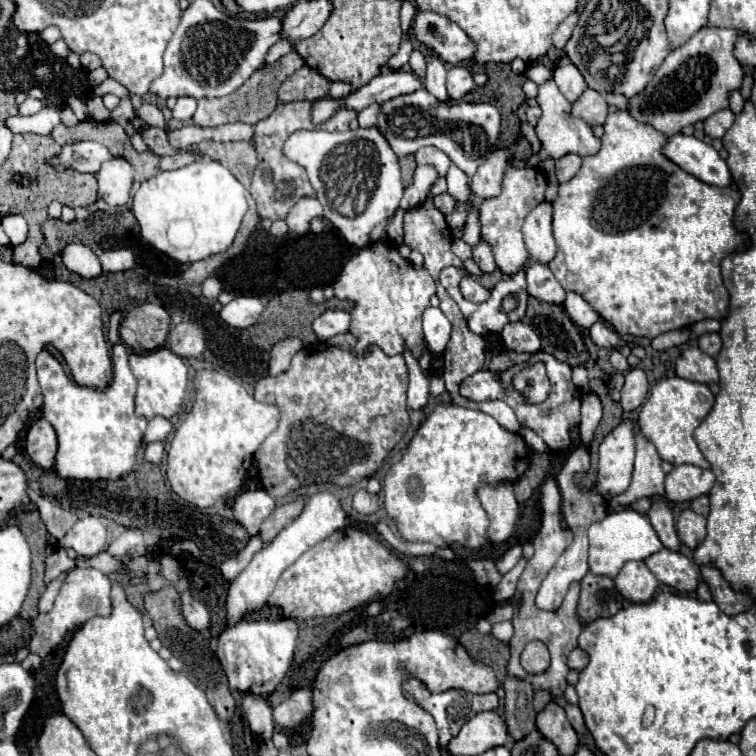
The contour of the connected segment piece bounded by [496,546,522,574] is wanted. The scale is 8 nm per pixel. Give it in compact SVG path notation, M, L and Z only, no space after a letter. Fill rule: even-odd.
M512 546L498 562L496 562L496 568L500 574L506 574L508 570L512 570L516 566L516 562L522 558L522 548L520 546Z

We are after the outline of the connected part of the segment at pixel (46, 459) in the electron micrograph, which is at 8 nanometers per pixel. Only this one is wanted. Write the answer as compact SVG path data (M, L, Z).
M36 420L30 430L28 430L28 436L26 436L26 454L30 456L30 460L44 468L44 470L50 470L54 466L54 456L56 456L56 432L54 428L44 420Z

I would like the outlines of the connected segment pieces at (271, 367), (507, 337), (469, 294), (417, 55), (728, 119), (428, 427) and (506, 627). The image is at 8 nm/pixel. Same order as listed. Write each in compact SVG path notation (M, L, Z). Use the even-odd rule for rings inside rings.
M284 338L278 344L274 344L274 348L270 350L270 364L268 364L268 374L276 376L282 374L284 370L288 370L290 360L296 352L302 350L302 340L300 338Z
M514 322L514 324L504 326L502 340L504 340L506 348L510 348L514 352L534 354L541 350L540 336L533 326L524 324L524 322Z
M472 276L462 278L460 290L462 290L464 298L470 300L470 302L486 302L488 296L490 296L490 290L488 290L486 286L482 286L482 284L480 284L476 278L472 278Z
M420 50L412 52L412 56L410 56L410 68L414 70L414 74L418 78L424 78L424 74L426 74L426 60L424 60L424 56L422 56Z
M720 110L718 114L714 114L704 122L704 132L710 138L722 138L732 124L734 124L734 114L730 110Z
M440 404L416 430L408 452L396 462L384 478L384 508L396 522L398 532L410 542L466 544L468 550L478 550L488 542L488 520L476 520L476 488L484 480L512 478L518 480L530 466L532 450L520 434L504 430L492 416L454 404Z
M498 622L498 624L494 624L492 634L494 634L498 640L508 642L508 640L512 638L512 624L510 624L510 622Z

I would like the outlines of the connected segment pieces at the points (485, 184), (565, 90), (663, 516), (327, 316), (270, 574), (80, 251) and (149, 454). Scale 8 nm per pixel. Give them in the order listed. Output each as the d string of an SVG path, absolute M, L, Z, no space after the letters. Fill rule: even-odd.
M494 150L472 176L472 184L470 184L472 192L480 200L498 196L506 166L508 166L508 150Z
M572 64L556 68L553 71L553 79L560 92L570 103L576 102L580 98L580 94L584 92L584 88L586 88L580 70L576 70L576 66L572 66Z
M658 496L658 498L652 498L652 508L648 510L648 518L650 518L650 524L654 526L660 542L664 544L664 548L672 550L672 552L678 552L680 550L680 540L676 536L676 528L674 528L674 516L672 516L672 510L668 506L668 500L664 496Z
M326 310L324 314L320 314L312 328L316 332L316 336L320 340L328 340L336 334L346 334L350 330L350 312L344 312L344 310Z
M318 492L314 496L310 496L310 500L306 502L302 514L290 524L286 526L276 538L274 542L270 542L268 546L264 546L252 560L250 564L240 572L240 576L236 580L232 580L228 596L226 596L226 620L228 626L236 626L246 614L262 610L266 606L268 596L272 594L276 580L280 578L280 574L294 564L308 548L312 548L314 544L322 542L324 538L328 538L332 532L340 530L346 526L346 514L338 502L338 498L330 492Z
M68 244L62 252L62 262L70 272L82 278L96 278L104 274L98 256L84 244Z
M150 442L146 446L146 460L162 460L164 454L164 442Z

